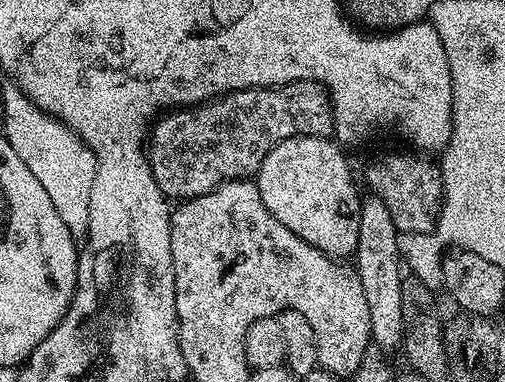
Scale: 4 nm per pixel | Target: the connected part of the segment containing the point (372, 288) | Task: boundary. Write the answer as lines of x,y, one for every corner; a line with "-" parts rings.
366,195
359,214
359,246
355,253
355,267
359,282
363,282
363,298
367,298
372,343
386,354
393,354
396,348
398,351
405,342
401,289
403,261
399,254
398,235
395,222
391,222
391,210
383,206
379,197

